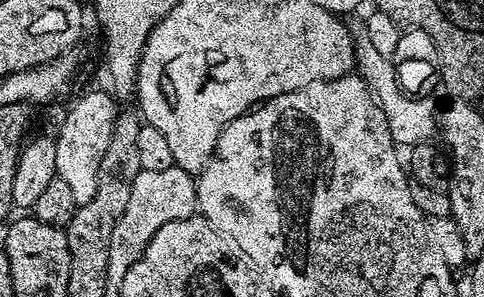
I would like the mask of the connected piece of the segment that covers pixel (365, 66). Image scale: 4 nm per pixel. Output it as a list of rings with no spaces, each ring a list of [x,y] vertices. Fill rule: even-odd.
[[[364,32],[355,38],[355,70],[359,77],[373,89],[373,95],[383,108],[383,116],[387,116],[387,128],[391,128],[391,136],[398,147],[412,148],[420,142],[428,142],[439,130],[439,106],[429,96],[410,96],[399,84],[392,61],[378,52],[371,44],[370,37]]]

